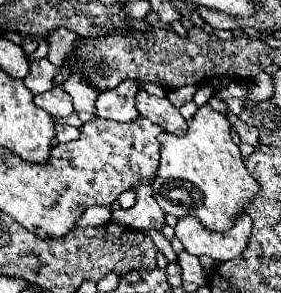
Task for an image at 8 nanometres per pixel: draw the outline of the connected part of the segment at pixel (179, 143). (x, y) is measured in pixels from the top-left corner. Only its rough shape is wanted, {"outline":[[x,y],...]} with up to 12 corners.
{"outline":[[208,104],[162,134],[158,206],[226,232],[260,192]]}

